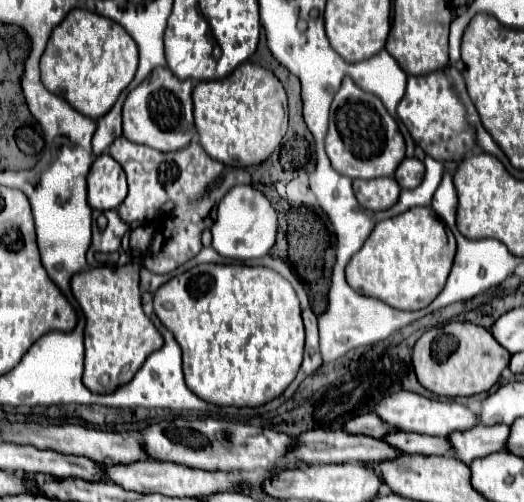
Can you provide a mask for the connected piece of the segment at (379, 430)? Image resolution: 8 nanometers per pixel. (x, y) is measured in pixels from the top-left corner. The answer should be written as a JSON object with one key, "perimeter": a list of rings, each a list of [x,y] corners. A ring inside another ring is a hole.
{"perimeter":[[[359,414],[359,416],[353,416],[351,420],[347,420],[343,424],[343,430],[347,430],[349,434],[367,434],[371,438],[383,438],[389,430],[389,426],[377,418],[375,414]]]}

